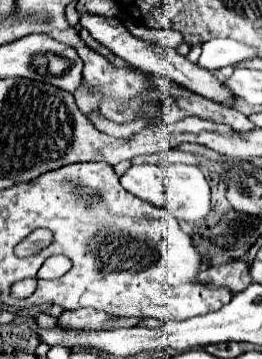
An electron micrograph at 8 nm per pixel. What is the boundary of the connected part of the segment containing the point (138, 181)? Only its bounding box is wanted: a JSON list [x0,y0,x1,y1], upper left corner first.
[120,164,166,208]

